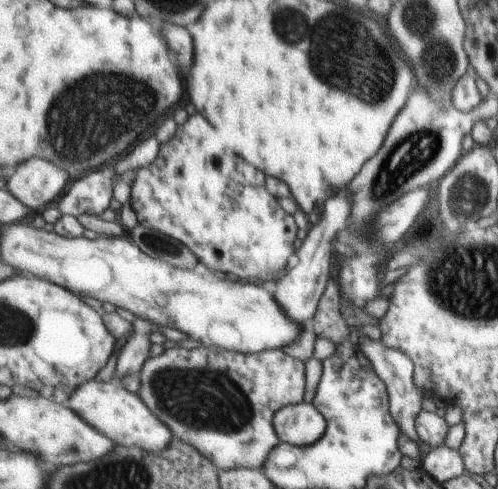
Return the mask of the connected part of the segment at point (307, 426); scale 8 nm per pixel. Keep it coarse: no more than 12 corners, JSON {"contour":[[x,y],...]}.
{"contour":[[307,402],[273,416],[280,443],[310,446],[326,435],[326,419]]}

